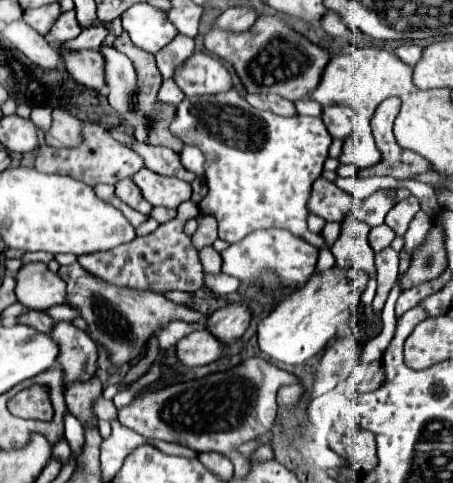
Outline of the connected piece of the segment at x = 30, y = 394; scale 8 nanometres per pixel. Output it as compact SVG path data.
M32 385L24 391L20 391L16 397L10 399L8 409L12 415L22 417L22 419L40 419L40 421L50 421L54 415L54 409L48 399L46 387Z

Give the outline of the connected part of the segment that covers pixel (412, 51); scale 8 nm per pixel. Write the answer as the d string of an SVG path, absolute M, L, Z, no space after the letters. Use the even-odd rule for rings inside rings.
M402 45L402 47L396 47L394 53L396 53L404 63L408 63L408 65L414 67L414 65L420 61L422 51L424 51L424 47L420 47L420 45Z

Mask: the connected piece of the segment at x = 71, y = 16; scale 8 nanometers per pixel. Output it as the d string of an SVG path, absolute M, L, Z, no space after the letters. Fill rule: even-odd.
M68 11L68 13L62 13L62 15L58 17L58 21L52 25L50 33L46 35L46 41L48 41L52 47L56 47L56 45L60 45L60 43L64 43L64 41L68 41L68 39L78 37L80 31L82 31L82 29L80 29L80 25L78 25L78 21L76 21L76 13L74 13L74 11Z

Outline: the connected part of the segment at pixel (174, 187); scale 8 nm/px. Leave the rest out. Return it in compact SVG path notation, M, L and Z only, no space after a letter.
M142 167L132 181L140 187L144 199L152 203L154 207L178 207L182 201L188 201L192 197L192 187L176 177L164 177L158 175L146 167Z

